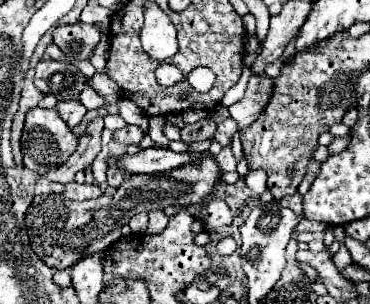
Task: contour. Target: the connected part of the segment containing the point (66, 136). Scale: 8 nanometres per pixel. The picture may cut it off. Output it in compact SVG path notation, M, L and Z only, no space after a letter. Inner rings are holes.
M35 107L27 113L21 145L23 145L25 167L35 171L37 175L45 175L53 169L59 169L67 161L67 157L77 149L77 137L73 135L73 131L67 127L67 123L59 117L55 109Z

